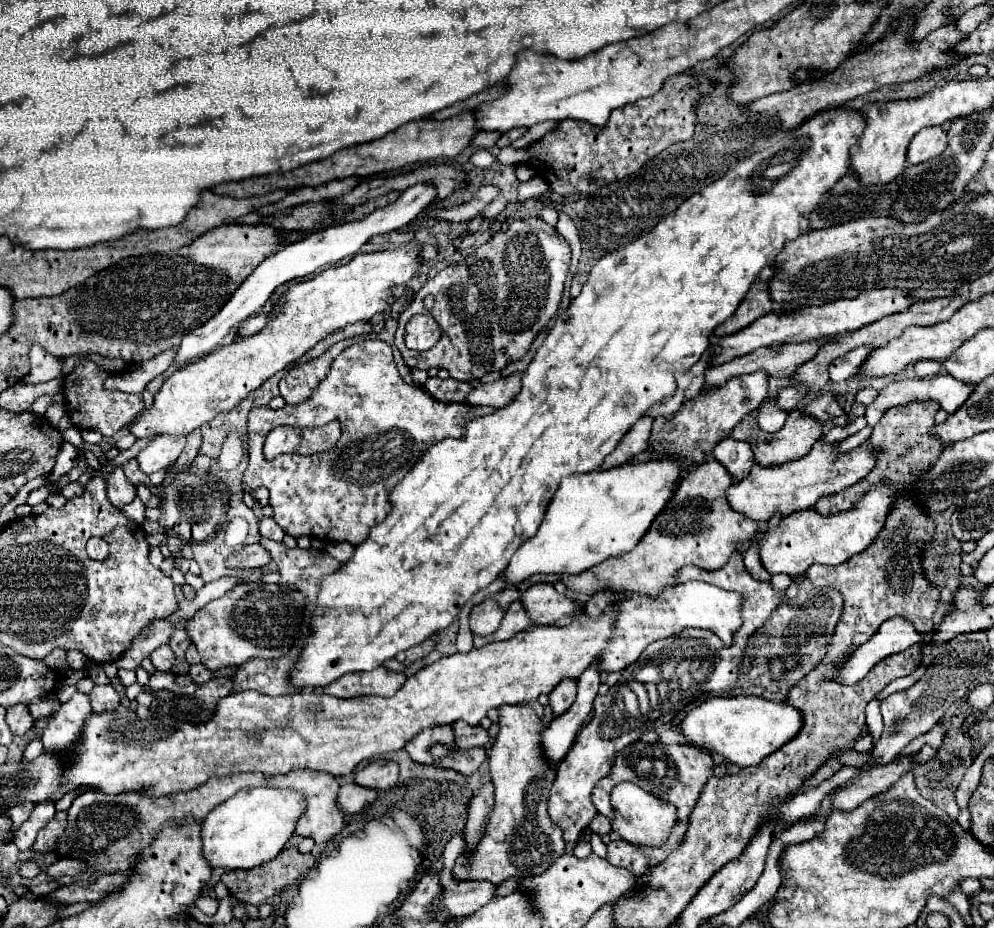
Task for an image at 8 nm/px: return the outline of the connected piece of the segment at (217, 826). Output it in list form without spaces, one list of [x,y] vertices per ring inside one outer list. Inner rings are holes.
[[[255,787],[255,789],[243,789],[235,793],[235,797],[223,801],[223,805],[217,805],[203,821],[203,853],[207,861],[213,867],[225,867],[225,869],[251,869],[259,867],[267,861],[271,861],[291,839],[297,821],[305,813],[305,797],[299,791],[293,789],[271,789],[271,787]]]

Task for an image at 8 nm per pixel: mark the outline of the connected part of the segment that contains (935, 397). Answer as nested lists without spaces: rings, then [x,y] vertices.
[[[935,375],[931,379],[901,379],[901,381],[893,381],[891,385],[887,385],[885,389],[879,391],[879,397],[867,405],[867,411],[865,411],[865,419],[867,419],[867,425],[875,427],[877,421],[881,419],[881,415],[895,407],[895,405],[907,405],[907,403],[913,403],[913,401],[937,401],[947,413],[955,413],[965,401],[967,397],[973,393],[975,385],[963,385],[963,381],[955,381],[955,377],[951,375]]]

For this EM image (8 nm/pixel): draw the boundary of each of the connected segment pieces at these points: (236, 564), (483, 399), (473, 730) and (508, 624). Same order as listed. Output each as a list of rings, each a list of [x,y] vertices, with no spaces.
[[[259,543],[247,545],[245,549],[239,549],[239,553],[233,553],[231,559],[227,559],[227,567],[231,569],[253,569],[269,563],[271,563],[271,557]]]
[[[513,373],[505,379],[499,379],[495,383],[487,383],[487,385],[479,385],[475,389],[471,389],[471,393],[467,395],[467,403],[469,405],[489,405],[489,407],[503,407],[507,405],[513,395],[519,393],[521,389],[521,373]]]
[[[455,721],[453,733],[455,733],[455,743],[459,745],[459,749],[471,749],[471,747],[487,747],[489,743],[489,735],[483,727],[475,725],[467,725],[465,721]]]
[[[513,601],[509,605],[509,609],[507,609],[507,613],[505,613],[505,617],[503,617],[503,621],[499,625],[499,629],[493,635],[489,635],[489,637],[473,637],[473,643],[475,643],[475,647],[483,647],[483,645],[489,645],[493,641],[511,639],[515,633],[527,629],[529,625],[531,625],[531,621],[529,621],[529,617],[523,611],[521,601]]]

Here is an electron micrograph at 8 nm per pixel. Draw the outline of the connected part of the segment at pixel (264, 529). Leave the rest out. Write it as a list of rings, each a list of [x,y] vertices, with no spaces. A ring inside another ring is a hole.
[[[263,517],[259,521],[259,533],[261,537],[269,537],[269,539],[275,539],[275,541],[281,541],[283,539],[283,529],[271,519],[271,517]]]

